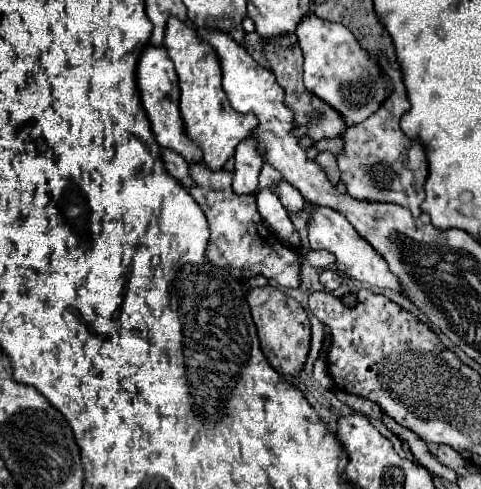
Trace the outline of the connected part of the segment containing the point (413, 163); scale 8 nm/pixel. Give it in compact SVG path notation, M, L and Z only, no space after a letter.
M393 83L393 93L391 97L381 105L379 111L375 111L371 117L367 117L367 121L347 127L345 133L341 135L343 139L343 151L335 155L337 159L337 167L341 173L341 181L347 187L347 193L359 201L377 201L377 203L395 203L401 207L407 207L415 217L421 215L419 205L425 199L425 191L423 191L423 183L427 177L427 159L423 153L423 147L419 145L419 141L413 141L411 137L407 137L401 127L399 127L399 119L401 115L409 109L409 101L405 95L405 85Z

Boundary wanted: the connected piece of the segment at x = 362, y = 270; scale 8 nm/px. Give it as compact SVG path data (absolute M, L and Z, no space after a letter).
M313 205L311 217L309 217L309 223L307 223L307 229L309 229L311 249L325 249L325 251L333 253L335 255L337 271L349 275L355 281L365 281L365 283L369 283L373 287L395 289L395 291L401 293L399 281L389 271L385 259L363 237L359 237L359 233L355 231L355 227L349 225L349 221L341 213L333 211L333 209L327 209L327 207L321 207L321 205Z

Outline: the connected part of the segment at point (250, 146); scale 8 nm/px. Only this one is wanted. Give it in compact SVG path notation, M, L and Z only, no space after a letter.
M243 139L235 149L235 171L233 171L233 193L249 195L257 189L259 171L263 157L255 149L255 141Z

